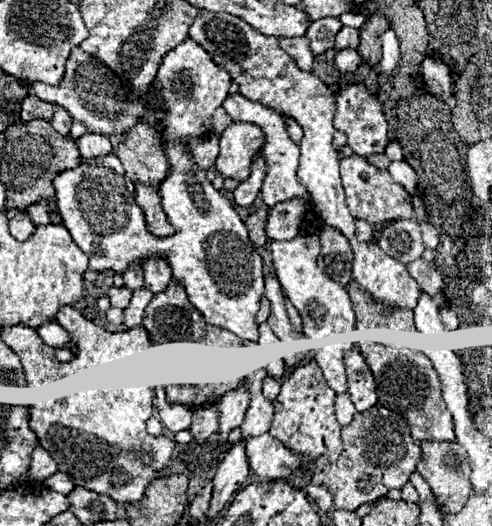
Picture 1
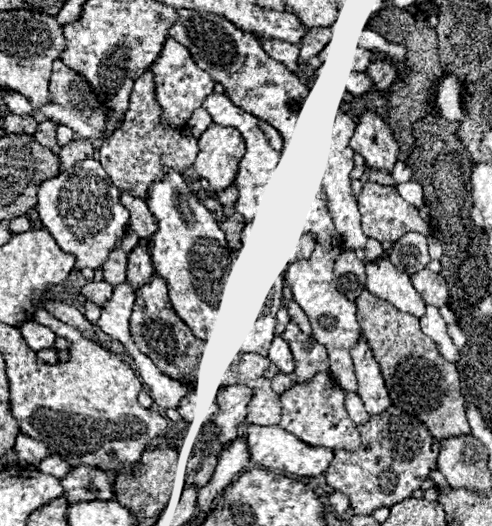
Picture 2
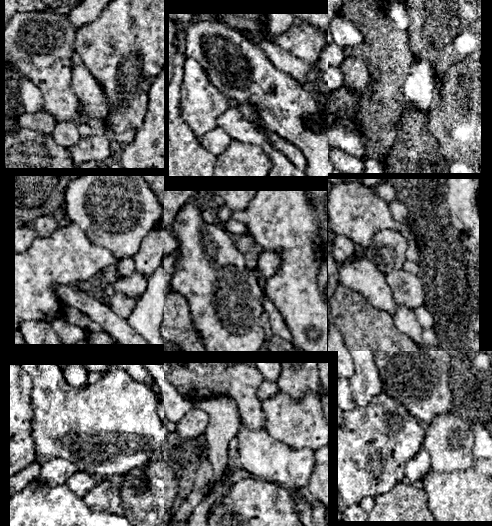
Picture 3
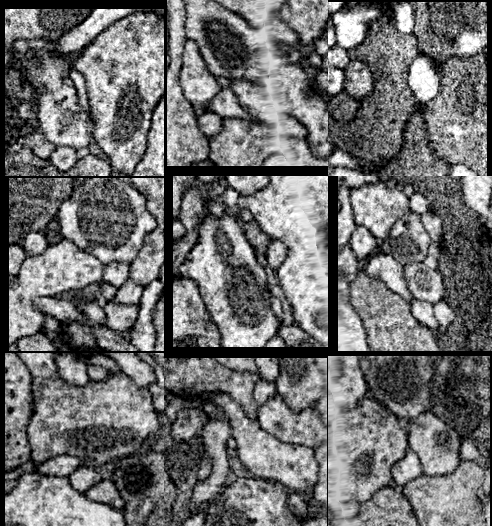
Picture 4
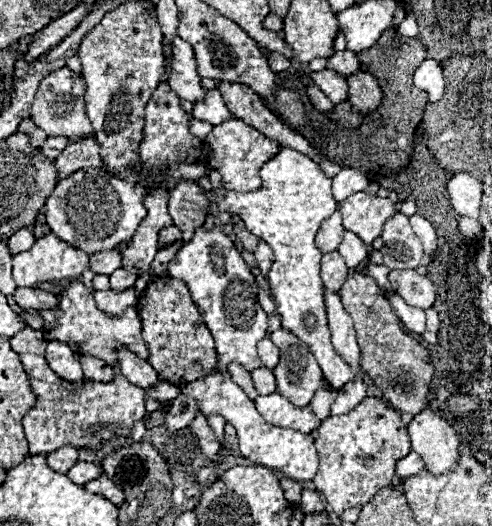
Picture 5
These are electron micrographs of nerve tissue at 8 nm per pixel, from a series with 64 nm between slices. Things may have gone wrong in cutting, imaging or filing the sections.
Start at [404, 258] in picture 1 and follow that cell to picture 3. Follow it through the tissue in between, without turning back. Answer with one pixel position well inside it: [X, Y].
[388, 252]

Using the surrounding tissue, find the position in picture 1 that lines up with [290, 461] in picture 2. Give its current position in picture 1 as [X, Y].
[277, 467]

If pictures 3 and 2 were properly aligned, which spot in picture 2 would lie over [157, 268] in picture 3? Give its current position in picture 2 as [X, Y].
[123, 270]

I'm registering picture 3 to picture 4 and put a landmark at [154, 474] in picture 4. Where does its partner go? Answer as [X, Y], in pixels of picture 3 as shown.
[157, 479]

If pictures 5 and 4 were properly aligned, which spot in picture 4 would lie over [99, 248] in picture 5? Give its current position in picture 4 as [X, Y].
[109, 255]

